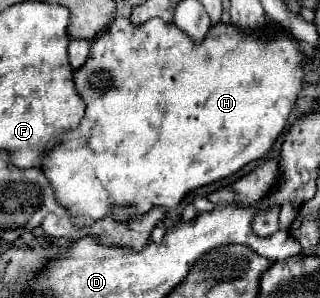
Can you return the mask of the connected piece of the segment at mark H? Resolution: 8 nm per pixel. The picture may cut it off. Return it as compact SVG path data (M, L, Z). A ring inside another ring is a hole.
M114 18L112 26L108 26L108 30L104 34L100 34L96 40L90 42L90 54L88 60L84 62L82 70L74 72L74 82L76 82L76 90L80 94L80 98L86 104L86 114L80 120L76 130L66 130L58 136L58 144L54 148L50 148L42 158L40 158L40 168L44 170L44 174L48 174L48 180L52 182L52 188L56 190L56 198L60 198L60 206L68 208L72 216L88 216L90 220L102 220L106 216L118 220L118 222L128 222L130 220L130 212L128 210L120 210L114 214L112 208L120 206L120 208L136 208L136 216L146 214L148 210L152 210L154 206L164 206L164 208L176 208L180 206L180 202L194 192L196 188L202 188L206 184L224 180L232 174L236 174L240 168L244 168L248 162L260 160L264 158L272 144L276 142L276 138L282 134L290 110L296 102L296 96L302 88L302 78L304 78L304 54L298 50L296 40L288 38L286 32L278 32L274 36L274 40L268 40L268 34L264 36L256 36L256 34L244 34L238 28L234 28L232 24L218 24L212 26L206 40L202 44L194 44L182 30L178 30L174 24L166 24L160 18L152 18L142 26L132 24L128 18Z

